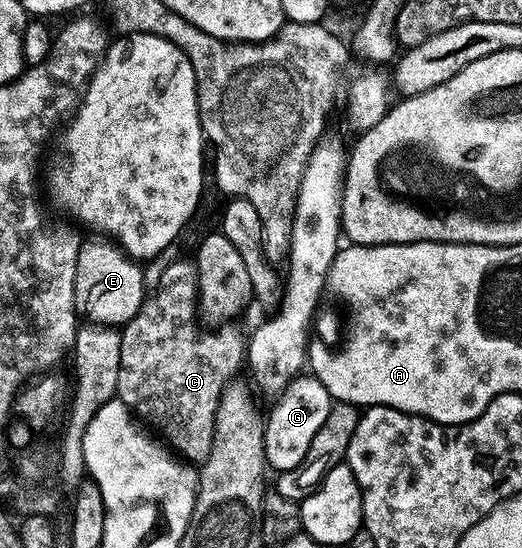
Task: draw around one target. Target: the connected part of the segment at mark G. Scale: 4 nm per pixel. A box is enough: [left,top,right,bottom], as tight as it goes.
[264,375,333,474]

